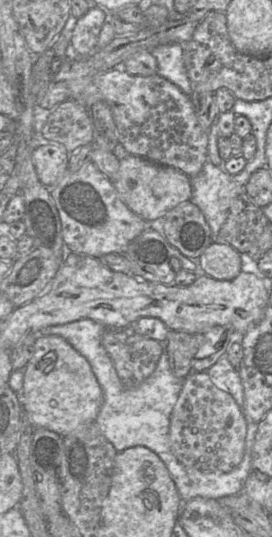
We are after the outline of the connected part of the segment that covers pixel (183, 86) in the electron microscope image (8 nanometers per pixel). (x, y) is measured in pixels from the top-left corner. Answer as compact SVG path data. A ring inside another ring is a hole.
M171 43L159 45L151 50L158 63L157 74L169 80L188 96L192 94L192 83L188 78L183 60L183 45Z

